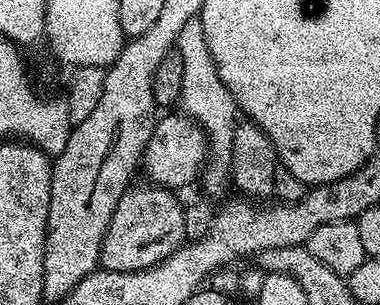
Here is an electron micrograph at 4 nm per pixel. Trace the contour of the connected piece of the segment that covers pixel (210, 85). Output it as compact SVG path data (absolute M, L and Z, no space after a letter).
M199 22L188 24L182 30L178 51L184 63L180 104L183 111L204 129L204 134L208 137L210 163L206 168L206 177L214 187L220 188L230 176L230 150L234 146L234 130L238 123L236 100L230 90L222 86L222 78L218 78L218 66L214 66L210 46L206 46L206 34Z

